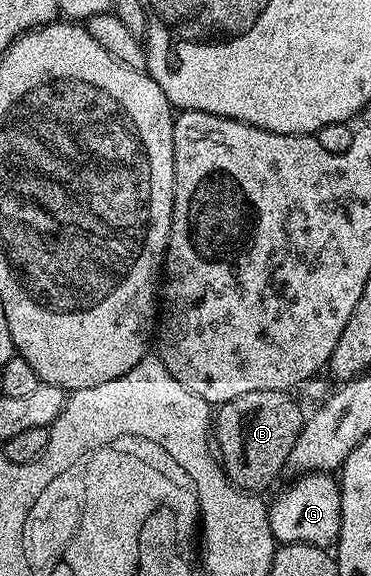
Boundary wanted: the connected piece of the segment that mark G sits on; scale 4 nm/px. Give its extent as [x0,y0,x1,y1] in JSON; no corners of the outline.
[268,473,342,546]

